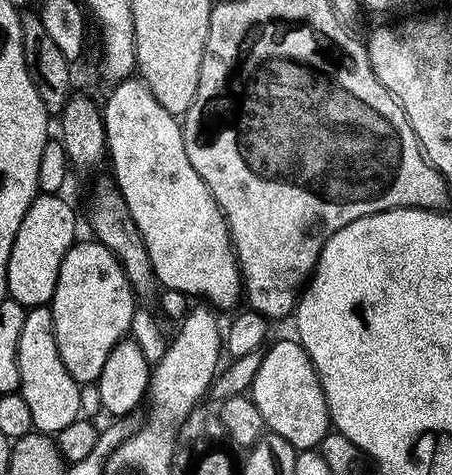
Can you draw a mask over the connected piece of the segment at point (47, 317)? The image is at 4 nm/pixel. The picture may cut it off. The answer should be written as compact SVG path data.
M49 305L31 306L27 309L24 324L20 327L18 367L18 390L32 412L35 431L56 436L60 428L68 428L68 424L72 424L72 420L76 420L83 413L83 387L70 375L68 368L64 368L64 360L60 360L60 348L56 348L54 339L54 317Z

